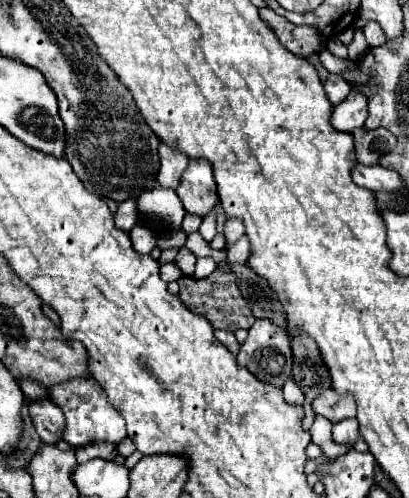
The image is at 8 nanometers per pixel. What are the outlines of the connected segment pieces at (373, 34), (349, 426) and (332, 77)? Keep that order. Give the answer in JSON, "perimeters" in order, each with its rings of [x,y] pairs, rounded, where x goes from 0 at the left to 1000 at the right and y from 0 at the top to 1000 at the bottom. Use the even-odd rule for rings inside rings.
{"perimeters":[[[[900,44],[900,48],[890,52],[890,72],[895,72],[895,84],[900,84],[905,92],[929,92],[929,88],[944,84],[944,68],[939,68],[939,60],[929,56],[929,48],[919,48],[919,44]]],[[[851,839],[841,847],[822,847],[817,859],[812,859],[812,876],[817,876],[817,888],[822,892],[836,892],[836,888],[851,888],[851,892],[866,892],[870,880],[875,880],[875,847],[866,839]]],[[[802,149],[797,165],[792,165],[792,181],[797,181],[802,201],[807,201],[812,209],[831,209],[831,205],[856,189],[851,169],[846,169],[841,157],[831,157],[826,149]]]]}

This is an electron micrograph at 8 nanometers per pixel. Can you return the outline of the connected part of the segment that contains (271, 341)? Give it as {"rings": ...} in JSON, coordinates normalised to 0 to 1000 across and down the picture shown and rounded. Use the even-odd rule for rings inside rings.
{"rings":[[[626,643],[577,715],[641,767],[685,775],[714,755],[714,703],[699,667],[650,643]]]}

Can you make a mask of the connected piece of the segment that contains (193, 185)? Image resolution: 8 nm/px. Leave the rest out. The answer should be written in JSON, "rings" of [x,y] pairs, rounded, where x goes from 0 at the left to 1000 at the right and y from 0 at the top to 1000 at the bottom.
{"rings":[[[465,321],[460,337],[440,353],[440,373],[430,378],[455,426],[499,434],[533,410],[528,361],[518,333],[499,321]]]}

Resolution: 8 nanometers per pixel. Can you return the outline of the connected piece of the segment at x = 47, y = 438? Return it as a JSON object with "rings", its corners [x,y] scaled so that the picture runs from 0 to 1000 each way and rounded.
{"rings":[[[117,799],[73,807],[73,839],[103,888],[112,892],[147,888],[147,871],[156,863],[156,831],[132,807],[122,807]]]}

